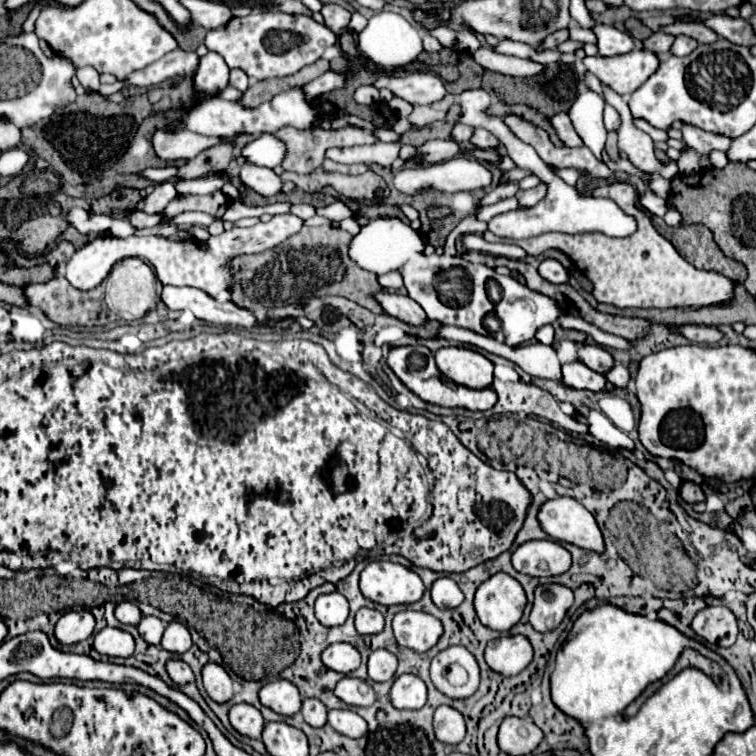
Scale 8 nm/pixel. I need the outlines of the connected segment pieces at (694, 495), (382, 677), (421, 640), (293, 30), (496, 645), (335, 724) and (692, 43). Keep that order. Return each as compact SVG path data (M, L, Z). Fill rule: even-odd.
M683 482L683 484L679 486L679 494L681 494L681 498L683 498L685 502L689 502L689 504L695 504L695 502L703 502L703 500L705 500L705 494L703 494L701 486L695 484L695 482Z
M389 650L371 652L369 662L367 662L367 672L371 680L375 682L391 680L395 676L395 670L397 670L397 656L393 652Z
M403 610L393 618L393 632L401 646L415 652L427 652L433 648L443 634L441 622L427 612Z
M253 11L245 18L233 18L227 26L209 30L205 46L223 56L229 68L243 70L251 80L291 76L303 66L317 62L325 48L337 44L337 34L333 34L325 24L315 22L309 16L283 14L276 11Z
M521 634L491 640L485 648L485 662L503 676L515 676L533 660L533 648Z
M329 710L327 722L333 730L349 738L361 738L363 734L367 734L367 722L353 710Z
M677 36L673 46L671 46L671 52L675 56L687 56L691 54L693 50L697 48L697 40L695 38L689 38L689 36Z

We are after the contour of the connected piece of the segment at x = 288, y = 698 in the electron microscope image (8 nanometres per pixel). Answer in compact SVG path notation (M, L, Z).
M283 678L267 682L259 690L259 700L263 706L267 706L279 714L285 714L285 716L293 716L301 708L299 690L295 688L295 684L291 684L289 680L283 680Z

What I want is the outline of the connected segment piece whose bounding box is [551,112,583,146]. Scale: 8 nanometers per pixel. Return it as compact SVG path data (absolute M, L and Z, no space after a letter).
M565 112L555 114L555 116L551 118L551 124L553 124L553 128L557 130L557 134L559 134L559 138L563 140L565 146L583 146L583 140L581 140L581 138L577 136L577 132L573 130L571 120L569 120L569 116L567 116Z

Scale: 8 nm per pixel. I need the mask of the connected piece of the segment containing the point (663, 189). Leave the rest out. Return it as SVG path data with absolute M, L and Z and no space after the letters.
M651 174L651 190L661 196L661 198L667 198L669 192L671 192L671 180L665 180L657 174Z

